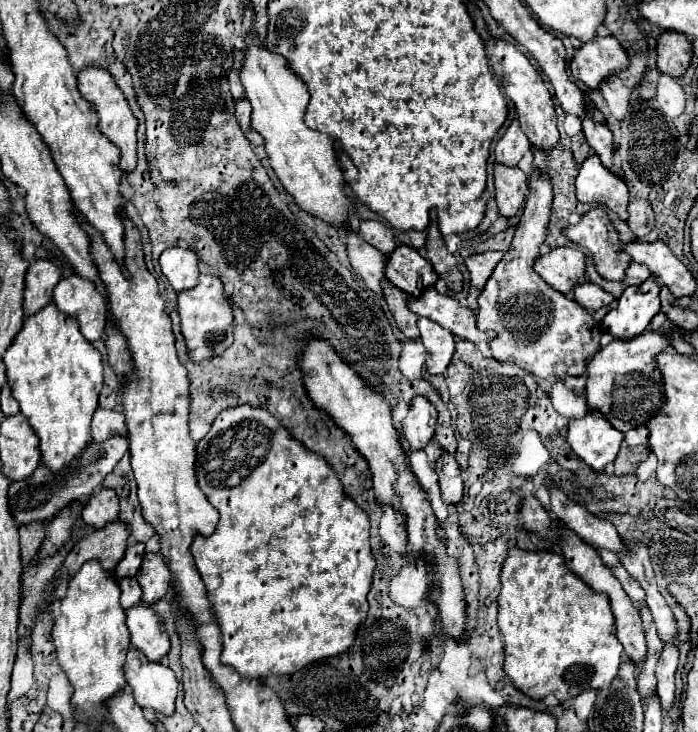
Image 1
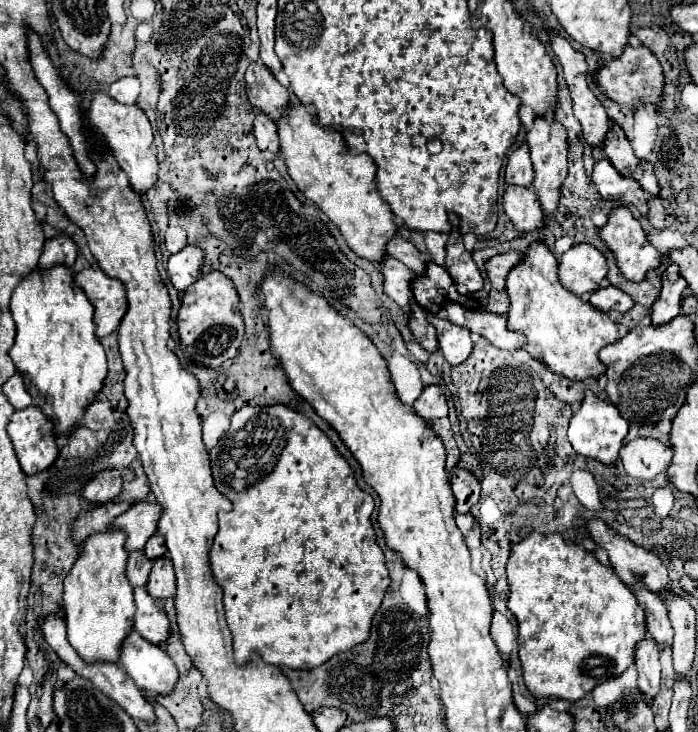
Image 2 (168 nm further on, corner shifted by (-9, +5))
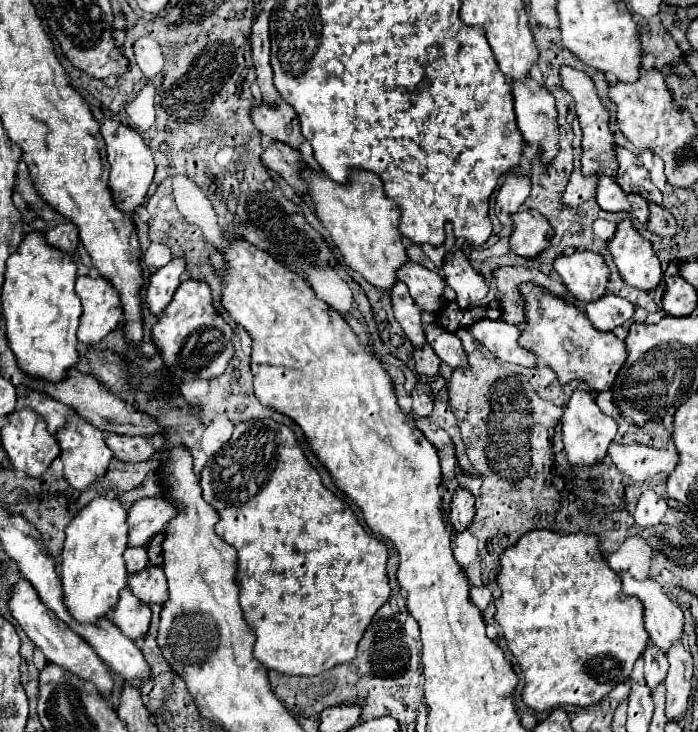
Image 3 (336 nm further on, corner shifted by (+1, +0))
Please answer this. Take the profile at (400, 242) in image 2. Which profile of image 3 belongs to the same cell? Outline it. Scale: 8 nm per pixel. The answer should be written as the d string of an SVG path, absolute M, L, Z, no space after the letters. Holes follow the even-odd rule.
M406 262L398 270L398 280L410 288L410 296L424 312L438 312L444 300L444 278L416 262Z

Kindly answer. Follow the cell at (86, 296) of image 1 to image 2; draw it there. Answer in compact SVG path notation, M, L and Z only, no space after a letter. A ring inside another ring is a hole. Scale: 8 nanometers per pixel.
M82 269L76 273L76 285L82 287L94 305L96 335L106 337L118 329L126 309L126 289L120 279L108 277L100 269Z

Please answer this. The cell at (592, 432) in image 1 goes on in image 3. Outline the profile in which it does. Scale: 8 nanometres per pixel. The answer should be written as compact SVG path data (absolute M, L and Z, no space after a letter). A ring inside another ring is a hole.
M574 390L570 402L566 404L566 412L562 416L562 442L564 442L568 462L576 466L602 462L606 458L608 444L616 436L616 428L618 428L616 422L598 408L594 398L586 390Z

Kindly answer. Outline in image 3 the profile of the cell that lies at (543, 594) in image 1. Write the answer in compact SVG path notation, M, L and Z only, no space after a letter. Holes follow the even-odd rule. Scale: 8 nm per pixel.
M552 530L526 532L526 536L500 554L498 586L502 596L494 602L494 618L502 626L508 648L522 668L522 700L536 712L556 706L586 708L600 702L616 684L630 676L634 662L648 644L642 604L622 594L620 576L610 570L598 550L598 536L582 532L564 536Z

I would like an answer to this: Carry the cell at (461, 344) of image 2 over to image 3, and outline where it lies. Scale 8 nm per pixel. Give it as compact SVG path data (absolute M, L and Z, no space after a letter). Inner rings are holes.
M422 324L426 332L426 340L434 348L434 352L440 356L442 362L446 362L450 368L466 366L466 352L462 348L462 342L456 334L446 332L434 324Z

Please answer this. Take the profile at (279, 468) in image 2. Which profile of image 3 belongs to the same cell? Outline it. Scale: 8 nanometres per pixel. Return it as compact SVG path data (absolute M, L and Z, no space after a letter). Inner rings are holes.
M270 418L264 420L250 420L250 422L240 422L234 426L232 438L212 456L208 458L204 470L200 472L200 486L202 486L202 496L210 506L214 506L220 514L220 522L216 524L216 534L228 542L230 546L236 548L238 552L238 586L240 586L240 608L244 612L244 620L256 634L256 644L254 644L254 658L264 664L268 670L276 670L286 676L316 676L336 664L348 662L356 658L356 646L360 638L364 636L366 626L370 624L374 612L388 600L390 596L390 586L388 586L388 576L386 576L386 560L388 560L388 548L382 544L378 538L370 536L364 532L360 526L354 510L338 498L334 492L330 492L322 480L316 468L308 462L304 450L300 448L294 432L278 424Z

